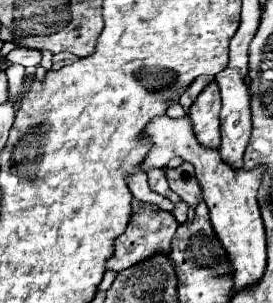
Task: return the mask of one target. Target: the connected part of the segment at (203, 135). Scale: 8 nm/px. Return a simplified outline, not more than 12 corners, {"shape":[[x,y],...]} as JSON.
{"shape":[[217,83],[189,107],[195,137],[219,147],[221,95]]}

